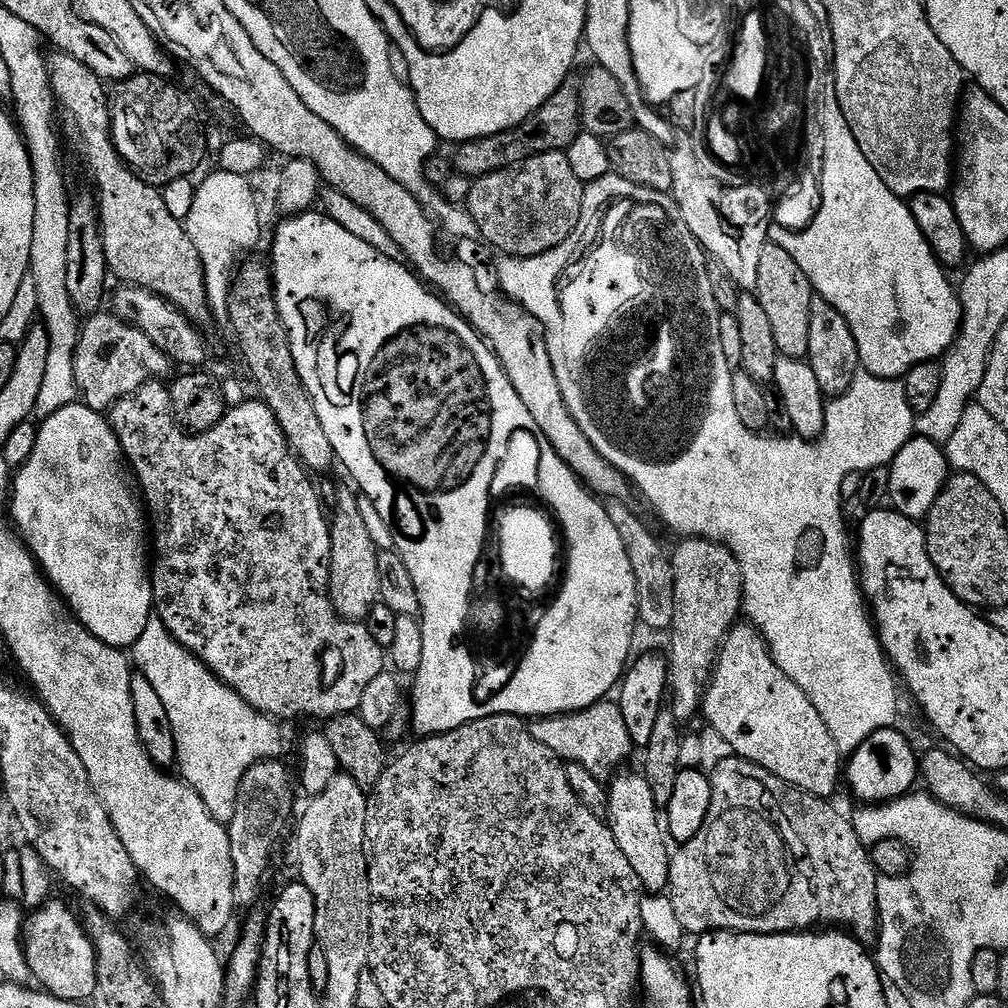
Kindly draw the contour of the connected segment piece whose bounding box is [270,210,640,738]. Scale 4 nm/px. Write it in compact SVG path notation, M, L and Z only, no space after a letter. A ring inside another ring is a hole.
M309 210L301 212L298 216L290 216L281 219L281 224L276 228L276 237L272 240L272 256L270 255L270 267L272 270L272 281L276 283L276 301L280 316L284 319L284 325L290 338L290 350L294 354L294 362L298 366L298 374L314 402L314 410L318 410L318 418L322 422L322 430L330 438L330 446L334 446L336 459L350 475L356 479L355 487L363 495L373 500L374 506L378 508L378 513L382 514L382 519L390 526L390 531L394 534L396 543L395 551L400 553L402 562L406 570L410 570L410 578L414 578L414 590L420 599L420 625L422 626L422 666L414 674L416 685L412 688L412 704L410 703L410 728L417 737L437 736L450 730L458 730L458 726L466 726L466 722L474 722L478 718L487 716L518 716L521 718L547 718L550 716L561 716L564 712L581 712L583 708L594 706L599 700L605 699L608 692L619 685L629 663L632 652L632 635L638 629L638 586L634 578L634 570L630 566L630 557L626 554L626 546L622 546L622 537L618 534L618 529L614 522L610 522L610 514L607 507L589 489L580 483L580 479L558 458L554 446L538 430L538 422L534 422L534 417L530 410L526 410L526 405L522 398L518 398L518 390L510 382L510 378L504 372L500 360L492 353L488 347L488 341L478 335L472 325L449 306L439 295L434 294L433 289L420 278L419 275L407 263L386 258L386 254L378 254L374 246L362 242L362 238L357 238L355 234L350 234L350 230L345 230L338 226L327 214L320 210ZM480 664L484 668L492 668L492 692L484 692L480 700L476 697L476 683L480 680Z

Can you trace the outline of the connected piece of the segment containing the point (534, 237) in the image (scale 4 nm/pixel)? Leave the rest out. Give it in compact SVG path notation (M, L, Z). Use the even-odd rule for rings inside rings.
M567 151L538 154L494 174L473 179L466 207L476 224L479 239L493 244L504 256L517 256L525 260L554 250L559 244L566 242L570 234L574 234L574 226L579 225L578 218L582 214L585 187L570 167Z

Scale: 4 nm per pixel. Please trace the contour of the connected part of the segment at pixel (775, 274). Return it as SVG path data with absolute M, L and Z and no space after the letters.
M769 243L762 246L762 255L758 261L758 286L754 290L758 302L762 302L762 307L766 309L766 314L770 321L774 333L774 346L778 346L781 356L803 360L810 350L810 302L814 295L812 283L806 274L802 274L802 266L782 250L782 246Z

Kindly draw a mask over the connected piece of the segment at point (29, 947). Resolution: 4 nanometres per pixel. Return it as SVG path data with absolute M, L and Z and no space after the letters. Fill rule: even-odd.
M57 898L48 900L43 908L33 911L27 917L23 926L24 954L29 962L29 968L36 980L40 979L43 991L52 993L53 996L63 1000L83 1002L91 996L97 995L96 990L96 948L92 945L92 939L88 937L88 931L83 923Z

